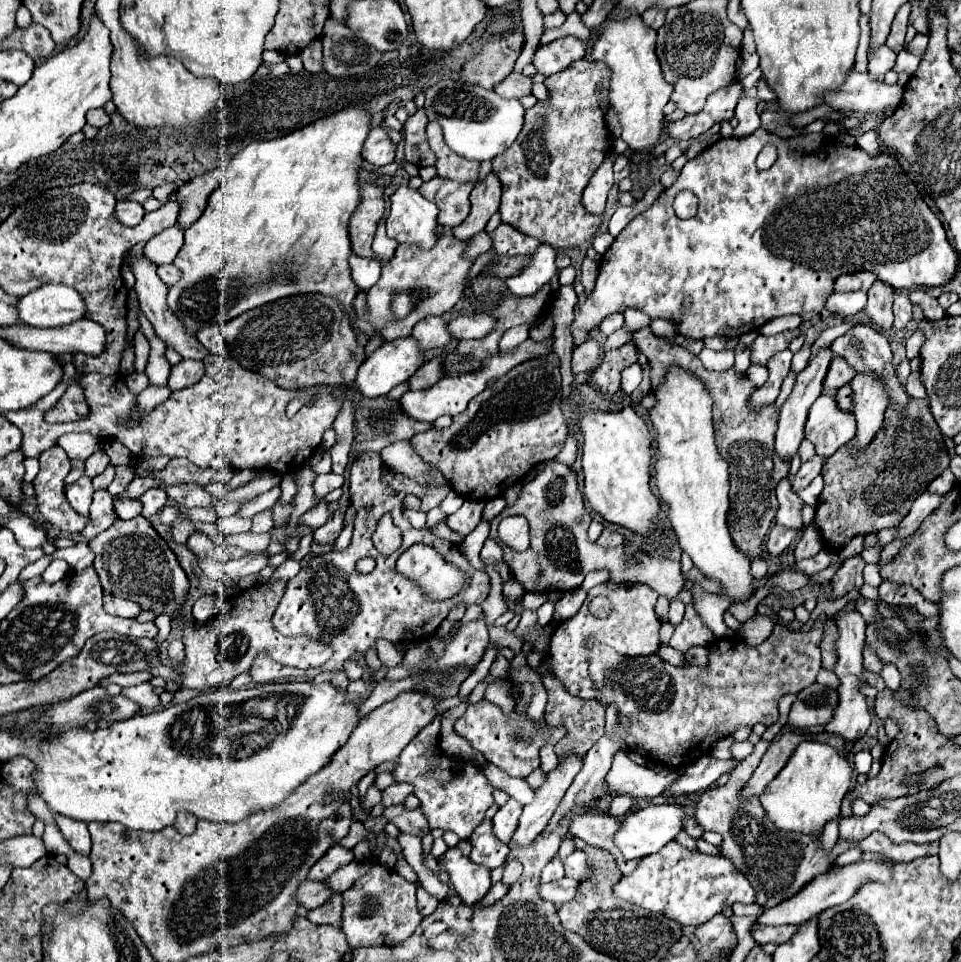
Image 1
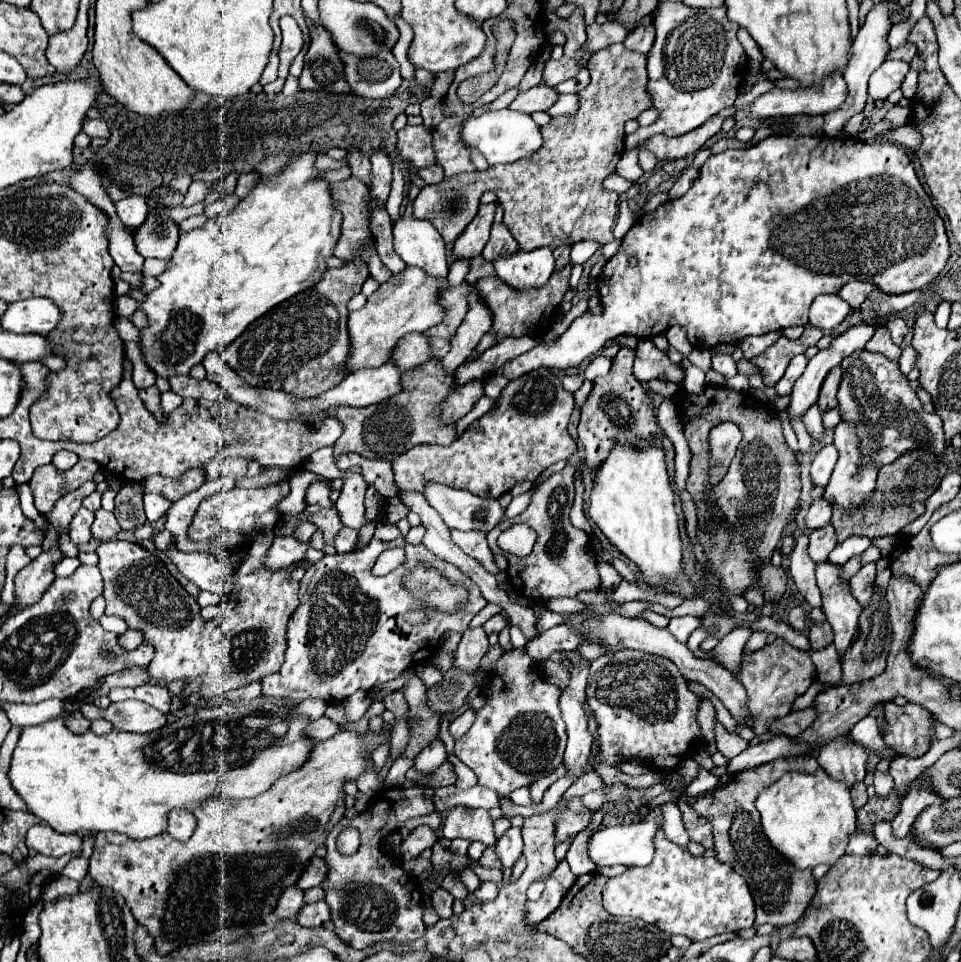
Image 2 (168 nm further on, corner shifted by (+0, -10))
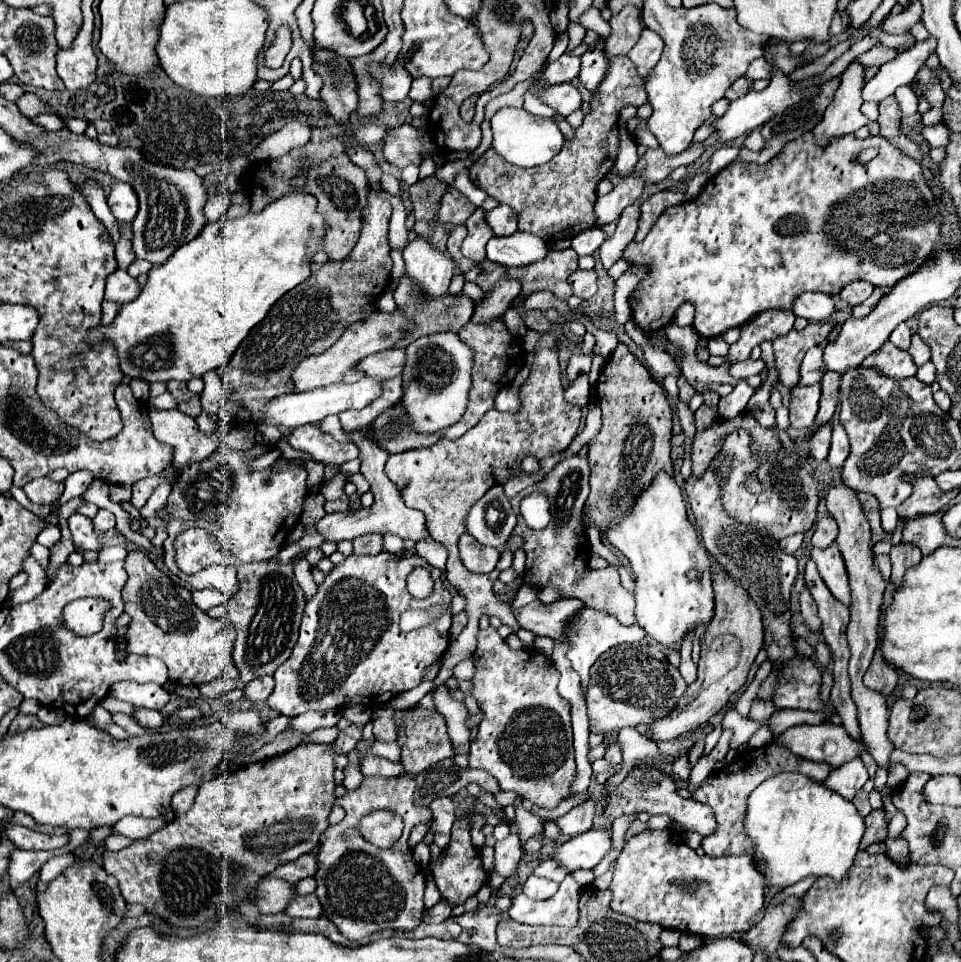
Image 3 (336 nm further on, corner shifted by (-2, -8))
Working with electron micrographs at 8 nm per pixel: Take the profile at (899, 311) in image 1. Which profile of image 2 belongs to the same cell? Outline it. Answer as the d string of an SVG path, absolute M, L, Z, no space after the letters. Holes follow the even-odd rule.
M894 318L894 320L888 320L886 326L888 326L890 334L892 334L892 342L894 342L894 344L900 344L900 342L904 340L906 332L908 332L906 320L902 320L902 318Z

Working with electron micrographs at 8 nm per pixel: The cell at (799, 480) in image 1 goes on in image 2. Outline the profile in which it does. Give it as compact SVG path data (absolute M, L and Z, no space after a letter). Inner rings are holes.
M834 444L824 446L812 460L812 470L810 470L810 478L816 486L826 486L828 478L836 466L838 460L838 450L834 448Z

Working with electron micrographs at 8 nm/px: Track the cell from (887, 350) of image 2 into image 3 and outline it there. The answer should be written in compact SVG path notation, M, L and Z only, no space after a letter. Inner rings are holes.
M886 342L880 350L870 354L870 358L866 358L866 362L862 362L862 366L864 368L876 368L894 380L910 378L910 376L916 376L916 372L918 372L910 354L898 350L892 342Z

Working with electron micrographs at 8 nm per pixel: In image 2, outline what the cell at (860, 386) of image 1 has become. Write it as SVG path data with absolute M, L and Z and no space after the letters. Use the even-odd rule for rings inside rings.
M840 422L834 428L834 446L838 448L840 458L830 476L824 498L846 510L858 508L872 494L878 468L868 464L868 468L856 476L856 468L860 468L860 444L856 444L856 432L852 432L850 424Z

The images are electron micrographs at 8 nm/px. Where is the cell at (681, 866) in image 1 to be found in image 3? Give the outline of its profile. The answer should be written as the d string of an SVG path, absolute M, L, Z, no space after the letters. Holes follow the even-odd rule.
M676 830L642 832L626 840L618 860L614 862L614 878L610 884L614 892L610 908L614 912L632 916L642 922L660 924L662 928L690 932L698 936L718 938L724 934L750 930L750 918L760 912L764 904L764 876L756 868L750 856L698 856L684 838L678 838Z

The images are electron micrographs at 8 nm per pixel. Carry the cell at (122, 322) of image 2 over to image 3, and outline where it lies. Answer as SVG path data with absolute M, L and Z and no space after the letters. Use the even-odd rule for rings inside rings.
M108 300L102 302L102 324L104 326L108 326L116 318L118 306L122 306L122 304L120 302L108 302Z

